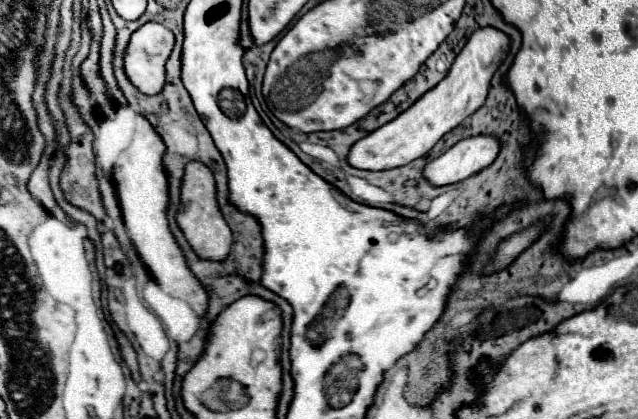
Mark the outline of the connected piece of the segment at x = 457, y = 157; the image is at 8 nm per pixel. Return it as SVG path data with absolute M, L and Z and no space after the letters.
M476 135L458 141L444 155L428 161L424 177L434 187L460 183L490 167L500 153L500 139L494 135Z

